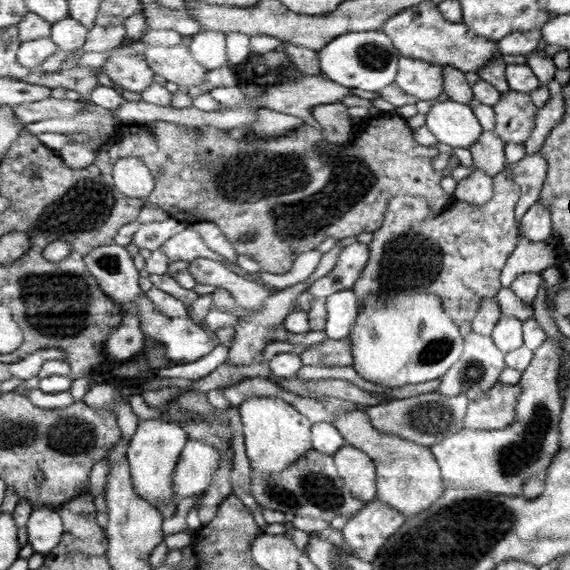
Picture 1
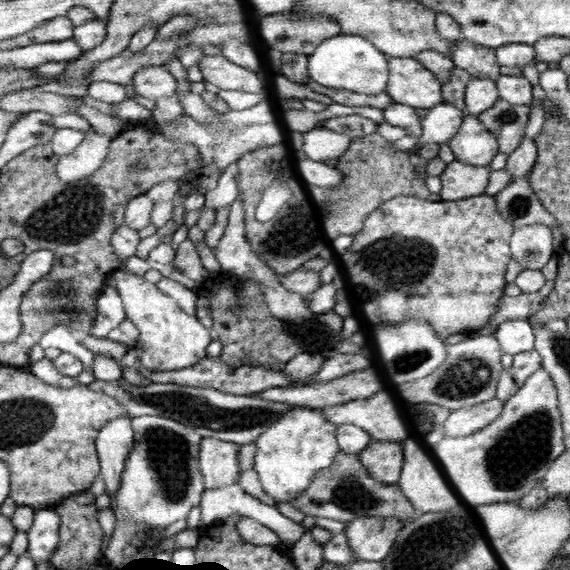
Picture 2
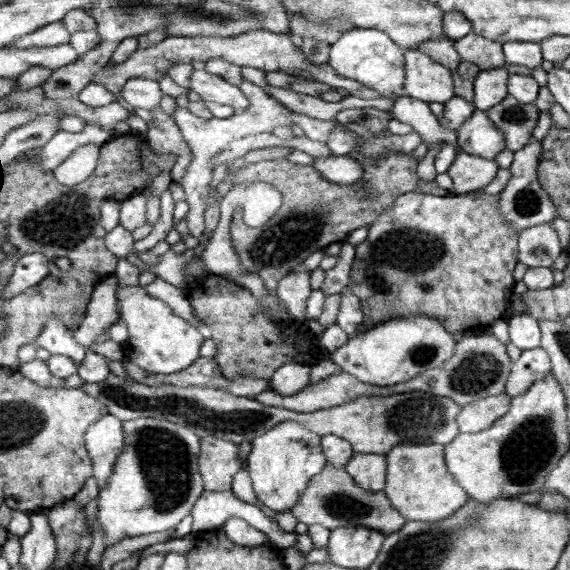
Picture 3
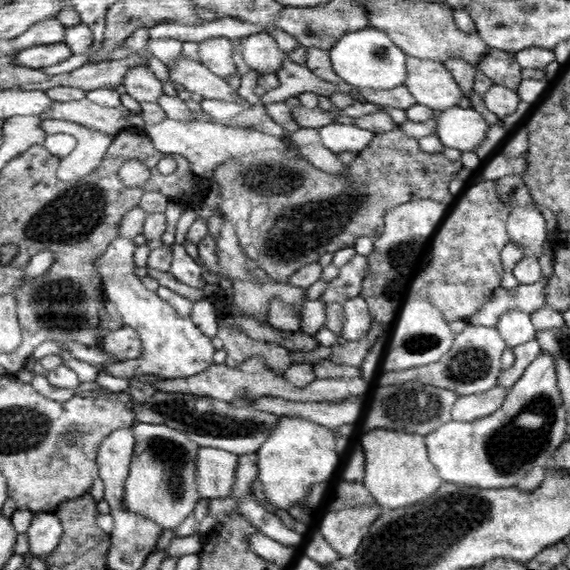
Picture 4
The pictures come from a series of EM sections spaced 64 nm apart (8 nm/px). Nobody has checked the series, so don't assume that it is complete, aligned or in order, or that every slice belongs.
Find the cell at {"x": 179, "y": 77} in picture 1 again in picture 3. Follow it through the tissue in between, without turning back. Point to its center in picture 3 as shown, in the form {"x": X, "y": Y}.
{"x": 213, "y": 89}

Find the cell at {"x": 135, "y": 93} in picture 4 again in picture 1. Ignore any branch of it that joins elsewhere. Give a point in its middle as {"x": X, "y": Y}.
{"x": 124, "y": 67}

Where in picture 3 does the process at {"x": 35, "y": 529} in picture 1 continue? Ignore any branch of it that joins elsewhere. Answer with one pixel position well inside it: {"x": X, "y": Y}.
{"x": 40, "y": 548}

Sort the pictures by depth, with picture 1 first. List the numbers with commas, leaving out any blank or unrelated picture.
1, 4, 2, 3

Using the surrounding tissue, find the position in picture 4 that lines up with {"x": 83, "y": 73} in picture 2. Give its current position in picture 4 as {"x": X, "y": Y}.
{"x": 78, "y": 79}

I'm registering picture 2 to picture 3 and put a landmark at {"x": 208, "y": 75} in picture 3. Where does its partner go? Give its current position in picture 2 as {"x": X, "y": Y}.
{"x": 228, "y": 65}

